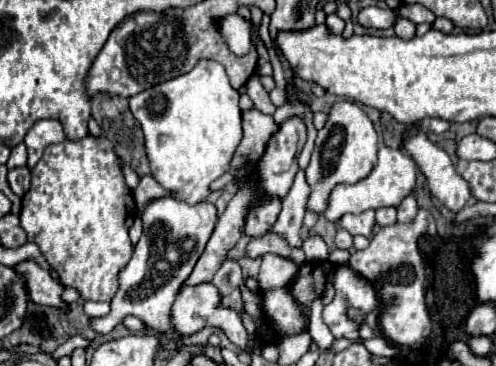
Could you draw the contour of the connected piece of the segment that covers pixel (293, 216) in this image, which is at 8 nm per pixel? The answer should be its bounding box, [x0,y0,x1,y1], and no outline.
[272,170,308,248]

